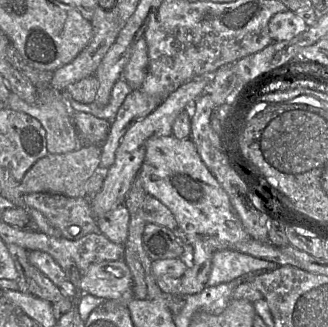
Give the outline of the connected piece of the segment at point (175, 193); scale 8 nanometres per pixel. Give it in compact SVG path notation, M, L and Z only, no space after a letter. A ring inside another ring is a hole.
M170 135L148 140L138 177L146 193L157 198L169 208L177 221L179 229L186 237L188 268L180 278L179 294L175 296L189 296L200 293L206 287L214 253L221 250L233 250L235 244L251 237L244 230L237 213L230 203L228 194L203 163L190 138L178 139Z

